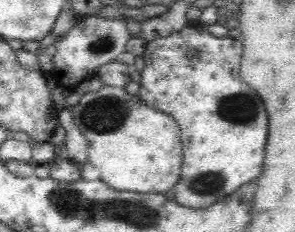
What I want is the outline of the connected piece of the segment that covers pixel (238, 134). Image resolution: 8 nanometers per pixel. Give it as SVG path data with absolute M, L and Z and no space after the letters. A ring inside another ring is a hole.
M191 23L166 37L147 42L142 54L144 68L137 96L146 106L174 117L182 131L184 161L182 177L178 185L174 186L174 198L178 204L187 208L198 209L212 205L238 191L242 185L255 181L262 171L268 137L268 113L264 111L260 97L240 79L242 52L243 45L239 37L231 38L227 35L219 38ZM190 51L196 51L197 54L188 57Z

